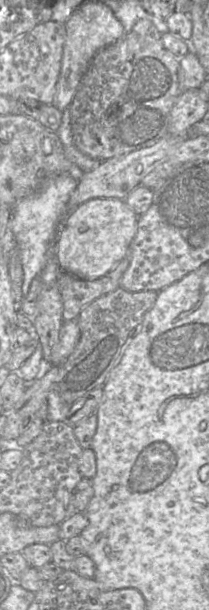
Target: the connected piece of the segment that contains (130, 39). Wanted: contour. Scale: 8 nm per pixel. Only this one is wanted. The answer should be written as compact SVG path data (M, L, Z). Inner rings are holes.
M143 18L121 39L96 53L68 108L73 142L81 153L105 161L150 147L168 135L171 110L184 89L178 78L181 58L165 48L162 35L152 20Z

